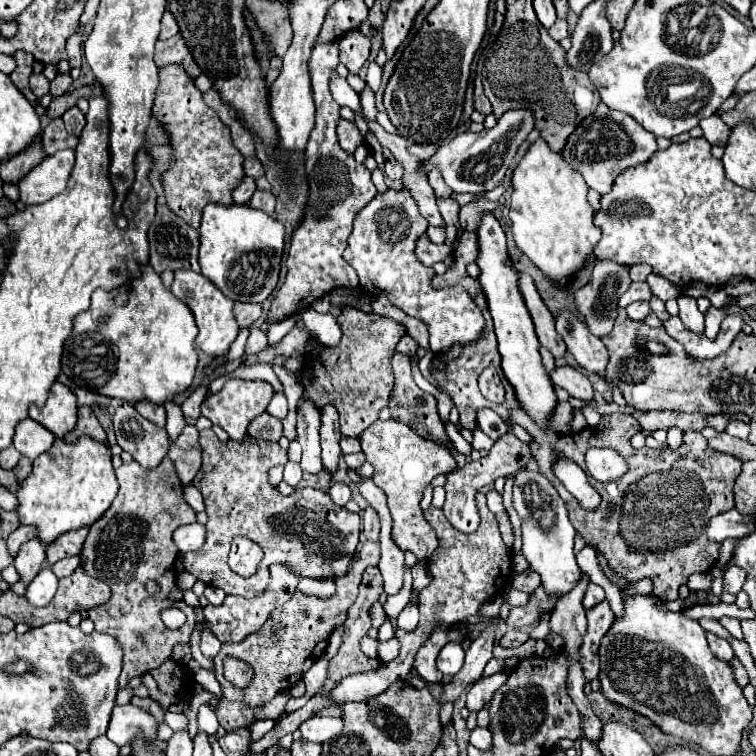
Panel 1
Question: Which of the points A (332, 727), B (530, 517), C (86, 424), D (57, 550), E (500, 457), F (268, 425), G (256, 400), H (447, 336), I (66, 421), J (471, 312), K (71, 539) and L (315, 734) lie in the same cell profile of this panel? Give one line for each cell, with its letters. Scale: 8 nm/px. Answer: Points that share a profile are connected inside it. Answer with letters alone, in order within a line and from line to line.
A L
B
C
D K
E
F
G
H J
I

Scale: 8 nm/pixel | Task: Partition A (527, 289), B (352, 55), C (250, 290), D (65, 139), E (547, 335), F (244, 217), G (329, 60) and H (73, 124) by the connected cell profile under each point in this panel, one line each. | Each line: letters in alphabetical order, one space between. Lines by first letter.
A E
B
C F
D
G
H

